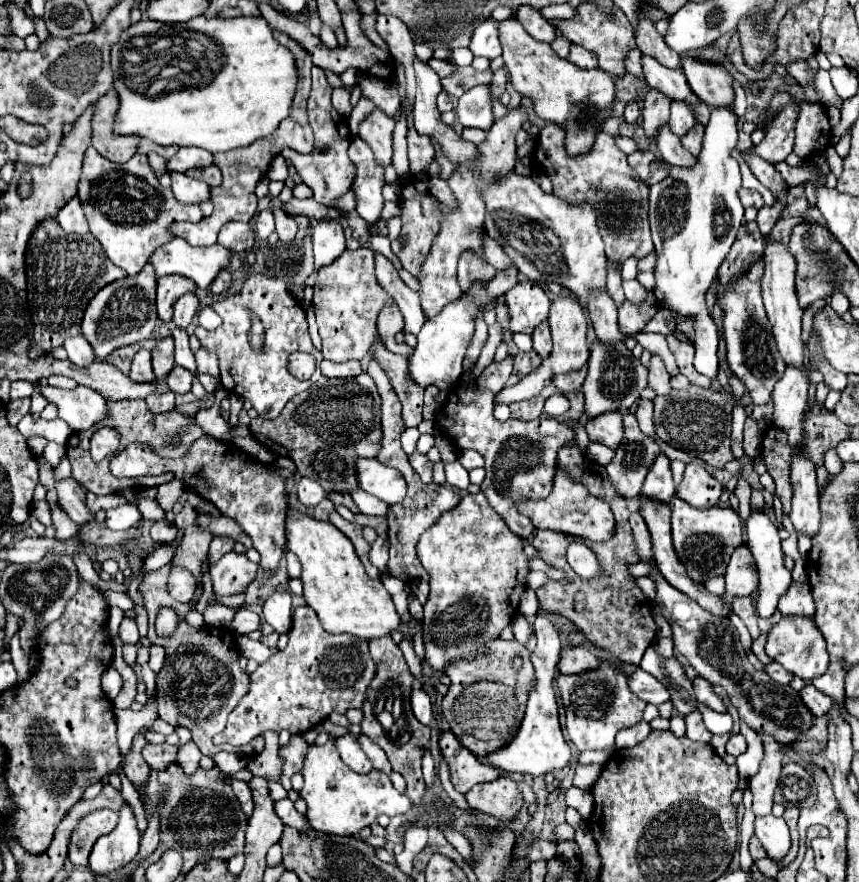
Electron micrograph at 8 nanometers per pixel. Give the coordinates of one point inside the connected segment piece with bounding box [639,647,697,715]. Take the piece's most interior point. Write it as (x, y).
(670, 672)

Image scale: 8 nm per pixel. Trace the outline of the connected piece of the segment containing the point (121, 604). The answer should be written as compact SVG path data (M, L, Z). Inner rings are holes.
M101 591L101 595L103 595L103 599L105 599L105 603L107 603L109 607L119 607L119 609L123 609L123 611L133 609L133 601L131 601L131 599L129 599L125 593Z

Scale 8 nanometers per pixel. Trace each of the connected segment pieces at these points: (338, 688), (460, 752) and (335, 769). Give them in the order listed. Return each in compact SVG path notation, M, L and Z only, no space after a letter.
M307 605L297 607L293 611L293 625L289 629L287 647L283 651L277 651L269 661L261 663L249 675L251 683L249 683L247 695L231 711L227 727L213 741L215 741L215 745L221 745L221 743L247 745L253 737L257 737L265 731L279 733L279 731L287 729L293 735L305 733L305 731L313 729L315 725L321 725L329 717L331 711L345 713L351 707L359 709L365 701L365 691L373 677L375 677L375 663L369 655L369 647L367 647L365 639L359 639L359 637L353 637L347 633L331 635L321 627L319 617L315 615L315 611L311 607L307 607Z
M443 731L439 735L439 749L443 759L449 765L451 783L459 793L467 793L477 783L495 781L499 771L479 761L467 747L463 747L451 731Z
M333 737L325 745L309 747L309 753L305 757L303 777L305 777L305 785L299 791L299 795L309 805L305 817L319 833L357 835L359 829L375 823L379 815L389 815L389 817L405 815L413 807L413 803L393 787L389 775L375 769L367 775L359 775L351 771L335 751Z

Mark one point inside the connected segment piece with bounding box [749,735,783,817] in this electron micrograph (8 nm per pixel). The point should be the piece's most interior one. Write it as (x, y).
(763, 785)

